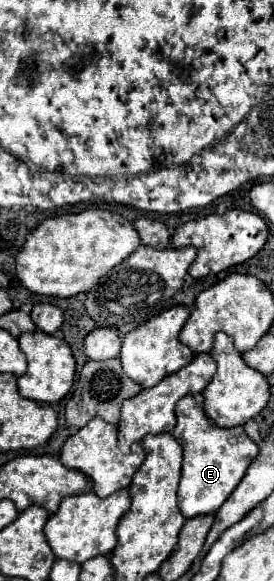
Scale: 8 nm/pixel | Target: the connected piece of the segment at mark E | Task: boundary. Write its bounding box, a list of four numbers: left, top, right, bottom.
[172,395,258,519]

